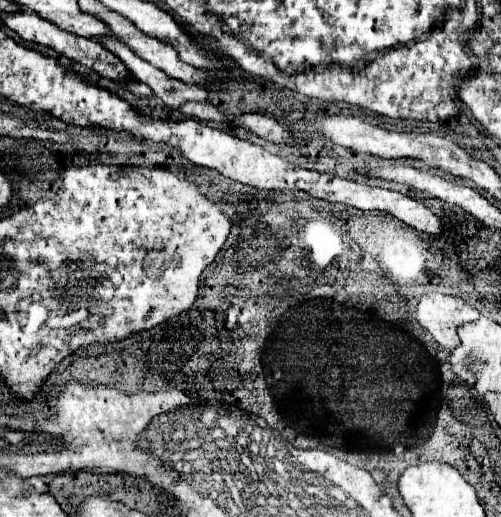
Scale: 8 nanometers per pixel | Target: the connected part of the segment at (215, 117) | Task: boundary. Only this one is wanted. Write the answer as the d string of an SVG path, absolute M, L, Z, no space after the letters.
M187 102L183 108L179 108L183 114L193 116L195 120L203 120L203 122L223 122L223 120L233 120L231 116L221 114L213 104L197 104L197 102Z

